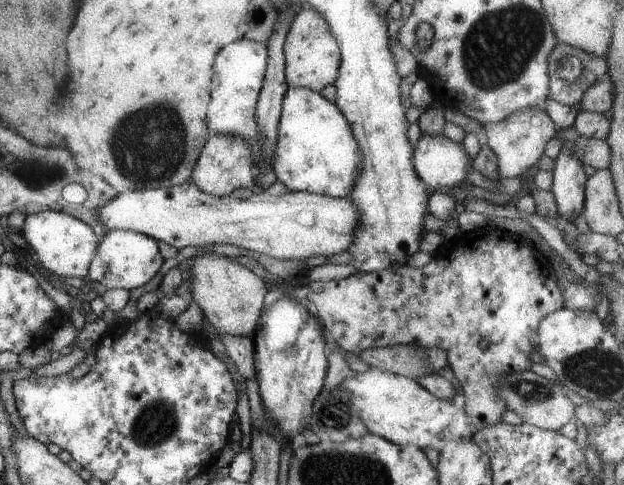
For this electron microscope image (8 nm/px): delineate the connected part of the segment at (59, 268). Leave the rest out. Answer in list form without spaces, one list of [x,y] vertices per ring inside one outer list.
[[[52,210],[27,215],[21,235],[34,249],[36,260],[40,261],[48,272],[65,280],[87,277],[90,264],[100,243],[100,238],[94,230],[82,220],[69,213]]]

